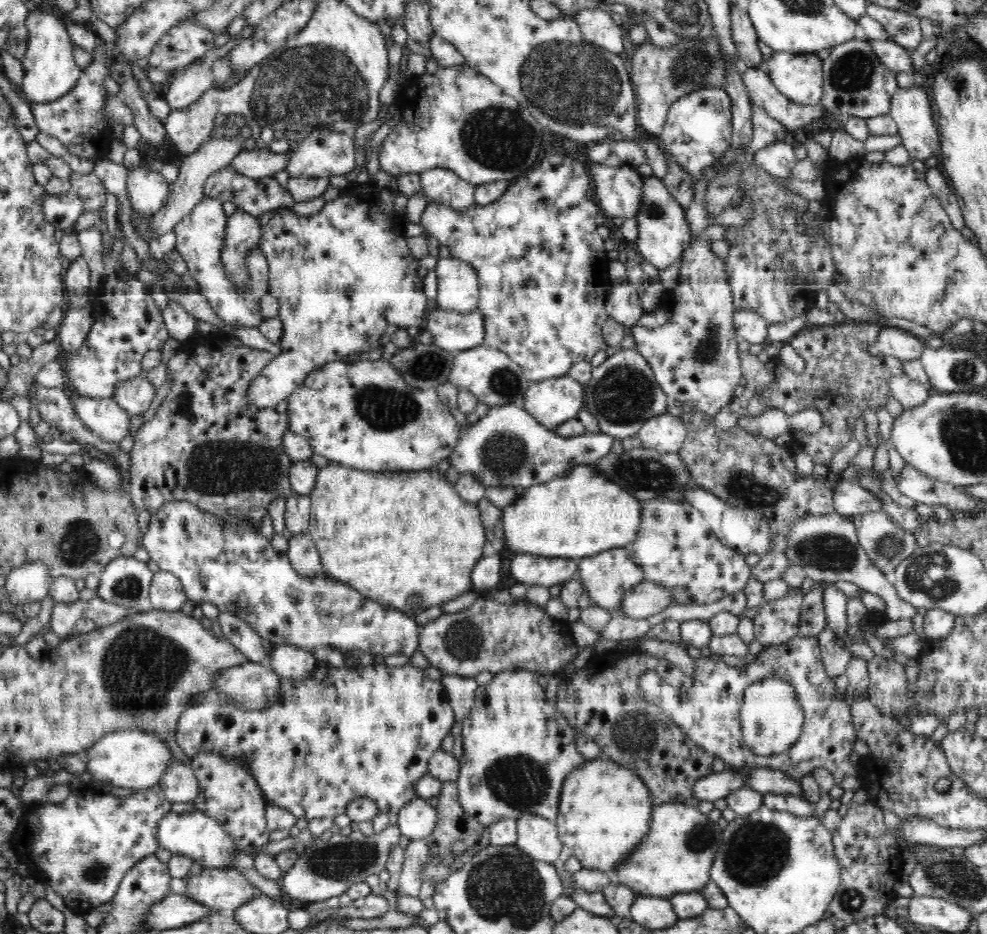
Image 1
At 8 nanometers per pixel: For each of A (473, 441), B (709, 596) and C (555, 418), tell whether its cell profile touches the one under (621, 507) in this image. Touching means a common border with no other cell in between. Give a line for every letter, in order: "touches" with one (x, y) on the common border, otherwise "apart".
A: touches (560, 476)
B: touches (638, 528)
C: apart

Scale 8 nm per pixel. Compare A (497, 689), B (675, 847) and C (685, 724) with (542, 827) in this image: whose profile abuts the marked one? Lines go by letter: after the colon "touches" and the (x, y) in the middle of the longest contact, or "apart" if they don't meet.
A: touches (537, 815)
B: apart
C: apart

